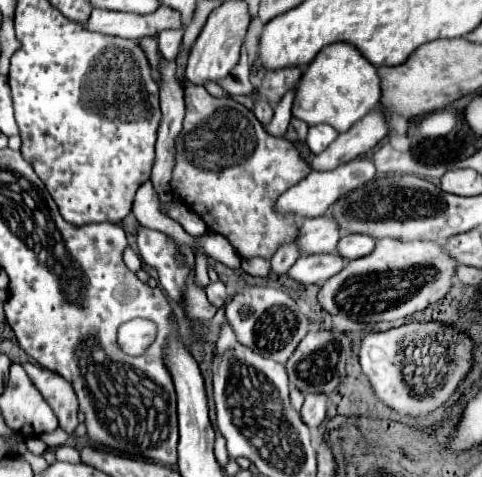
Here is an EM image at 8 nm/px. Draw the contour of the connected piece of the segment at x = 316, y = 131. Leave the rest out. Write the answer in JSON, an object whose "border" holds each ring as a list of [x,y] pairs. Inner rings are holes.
{"border":[[[317,124],[317,126],[309,126],[309,132],[307,132],[307,146],[313,154],[321,154],[335,138],[337,138],[337,130],[329,124]]]}

